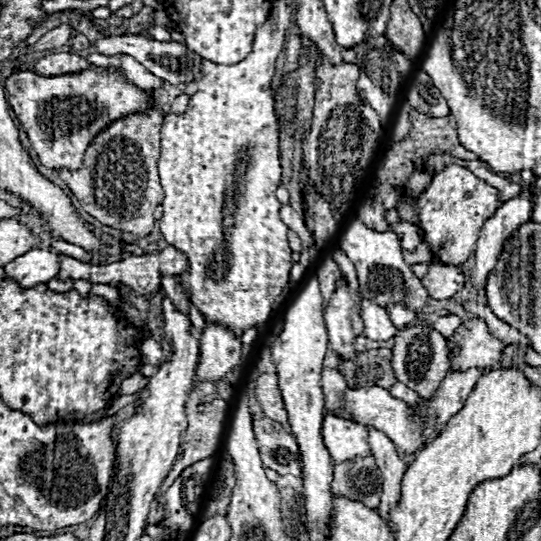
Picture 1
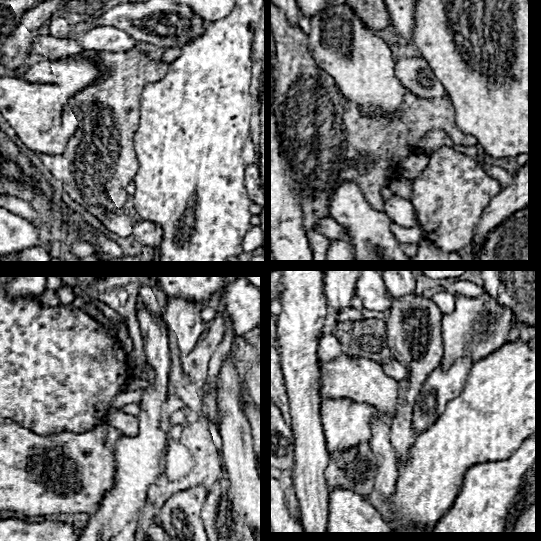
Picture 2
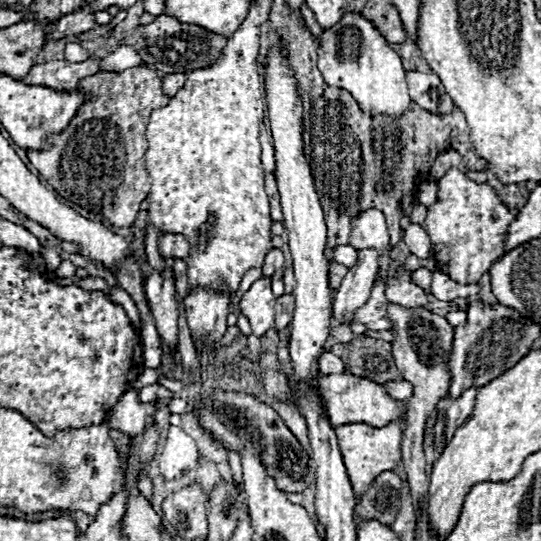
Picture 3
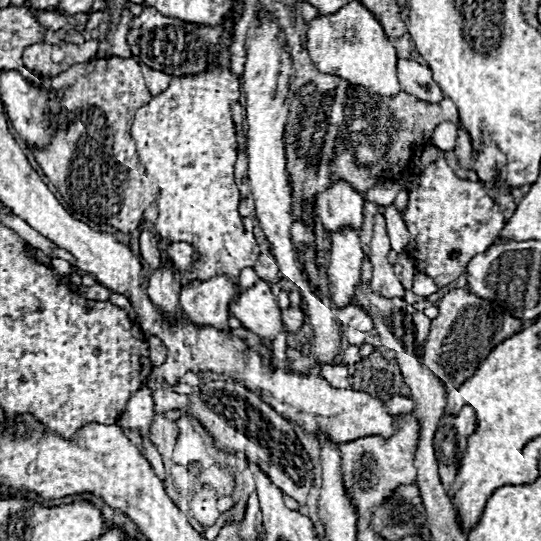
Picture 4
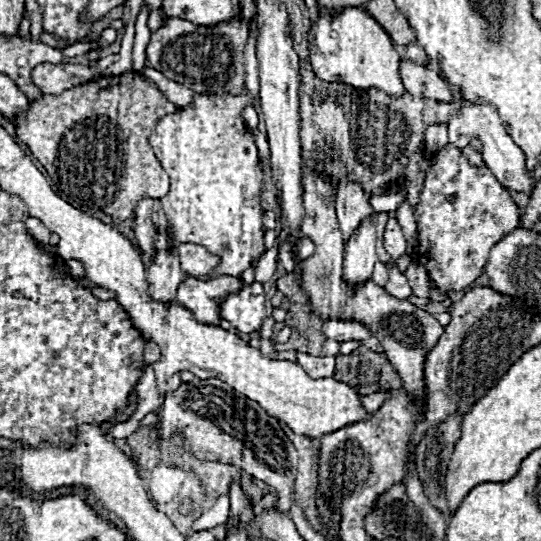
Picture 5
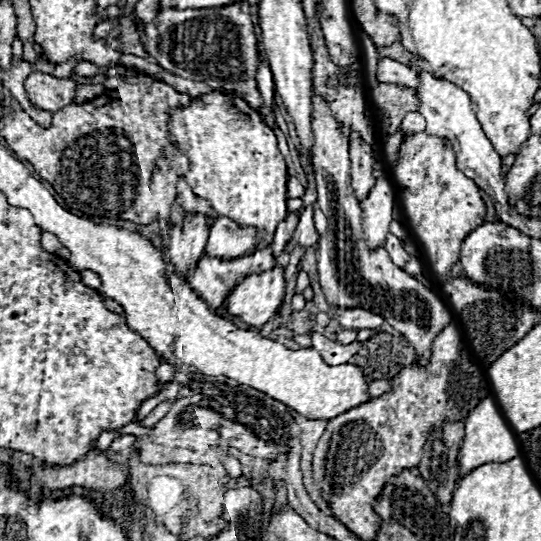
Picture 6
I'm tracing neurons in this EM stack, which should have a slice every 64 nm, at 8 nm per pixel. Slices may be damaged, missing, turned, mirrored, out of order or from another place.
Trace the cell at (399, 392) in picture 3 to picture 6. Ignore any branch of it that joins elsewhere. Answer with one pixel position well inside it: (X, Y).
(376, 389)

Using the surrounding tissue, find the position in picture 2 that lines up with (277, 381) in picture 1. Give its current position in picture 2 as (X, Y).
(280, 361)

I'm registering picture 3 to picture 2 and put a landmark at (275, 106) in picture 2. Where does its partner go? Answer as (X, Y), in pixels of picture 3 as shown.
(296, 130)

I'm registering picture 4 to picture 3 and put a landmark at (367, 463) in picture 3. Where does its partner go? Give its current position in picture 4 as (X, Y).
(375, 473)

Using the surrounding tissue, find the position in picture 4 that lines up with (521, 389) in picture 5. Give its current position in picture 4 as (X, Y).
(503, 376)

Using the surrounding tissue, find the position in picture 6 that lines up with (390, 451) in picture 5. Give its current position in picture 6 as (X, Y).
(398, 432)

